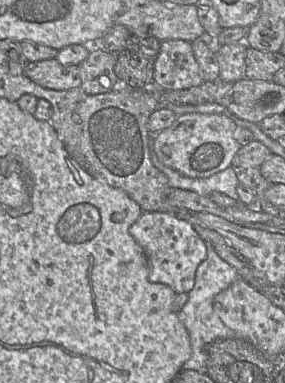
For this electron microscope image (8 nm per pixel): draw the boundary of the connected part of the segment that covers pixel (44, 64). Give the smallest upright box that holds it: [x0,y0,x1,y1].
[24,58,82,90]

